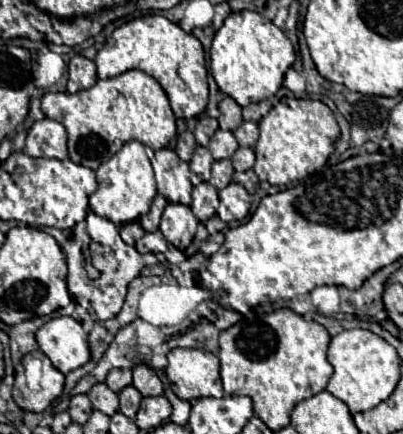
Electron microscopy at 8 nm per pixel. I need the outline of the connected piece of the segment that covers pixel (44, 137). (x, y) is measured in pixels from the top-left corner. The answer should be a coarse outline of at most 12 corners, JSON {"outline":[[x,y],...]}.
{"outline":[[50,118],[34,122],[24,152],[68,158],[66,128]]}

